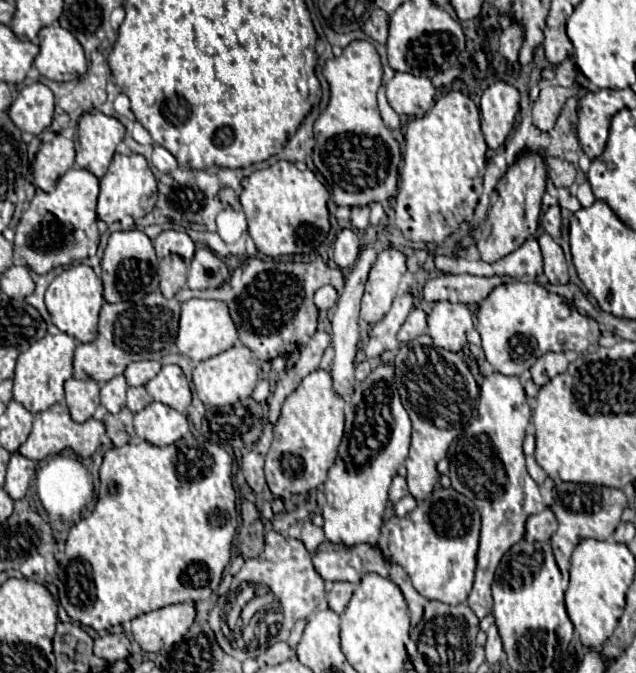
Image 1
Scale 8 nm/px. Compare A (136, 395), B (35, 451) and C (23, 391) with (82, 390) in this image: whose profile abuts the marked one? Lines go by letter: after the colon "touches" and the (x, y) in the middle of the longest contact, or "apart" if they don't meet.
A: apart
B: touches (71, 416)
C: touches (64, 389)

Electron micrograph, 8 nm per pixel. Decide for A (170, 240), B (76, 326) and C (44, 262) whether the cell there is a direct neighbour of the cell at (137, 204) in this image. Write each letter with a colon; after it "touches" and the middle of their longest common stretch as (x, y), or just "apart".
A: apart
B: apart
C: touches (97, 199)

